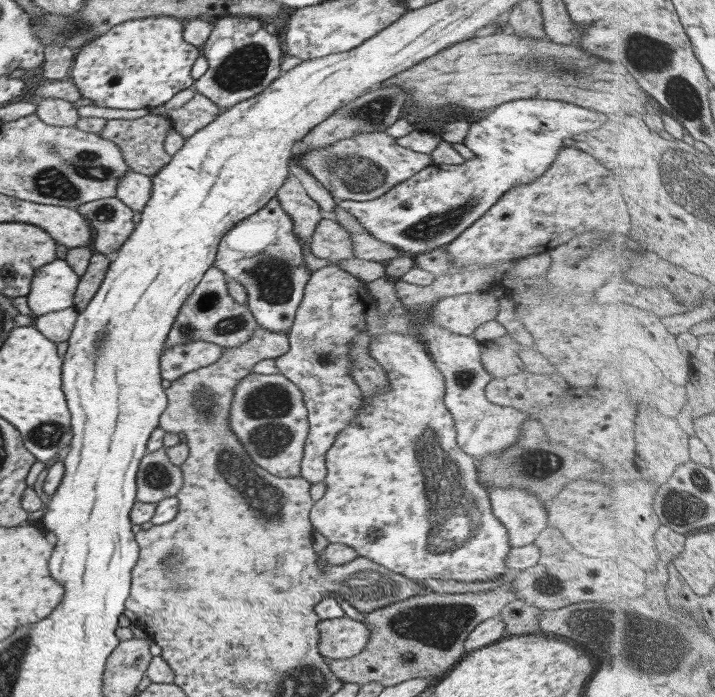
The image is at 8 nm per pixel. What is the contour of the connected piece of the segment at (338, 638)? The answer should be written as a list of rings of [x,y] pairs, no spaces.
[[[346,616],[320,620],[318,631],[320,631],[318,650],[326,660],[353,658],[364,650],[369,640],[366,625]]]

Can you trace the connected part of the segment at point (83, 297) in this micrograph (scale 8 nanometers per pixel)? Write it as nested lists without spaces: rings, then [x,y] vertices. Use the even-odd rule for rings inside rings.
[[[94,253],[90,257],[86,272],[79,277],[77,291],[73,299],[74,308],[77,310],[87,308],[90,300],[96,295],[96,291],[100,289],[101,282],[105,278],[110,261],[110,256],[100,253]]]

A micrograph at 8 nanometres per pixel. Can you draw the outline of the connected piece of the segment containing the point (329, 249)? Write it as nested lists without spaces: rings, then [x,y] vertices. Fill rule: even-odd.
[[[322,219],[318,222],[314,234],[311,236],[310,252],[316,258],[339,262],[354,258],[350,233],[331,219]]]

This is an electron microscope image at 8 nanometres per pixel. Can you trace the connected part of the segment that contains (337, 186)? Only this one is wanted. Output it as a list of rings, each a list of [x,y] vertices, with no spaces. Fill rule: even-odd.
[[[366,131],[347,139],[338,139],[322,149],[306,151],[296,160],[298,166],[312,174],[335,199],[358,202],[377,199],[398,183],[433,164],[430,153],[404,148],[386,131]]]

